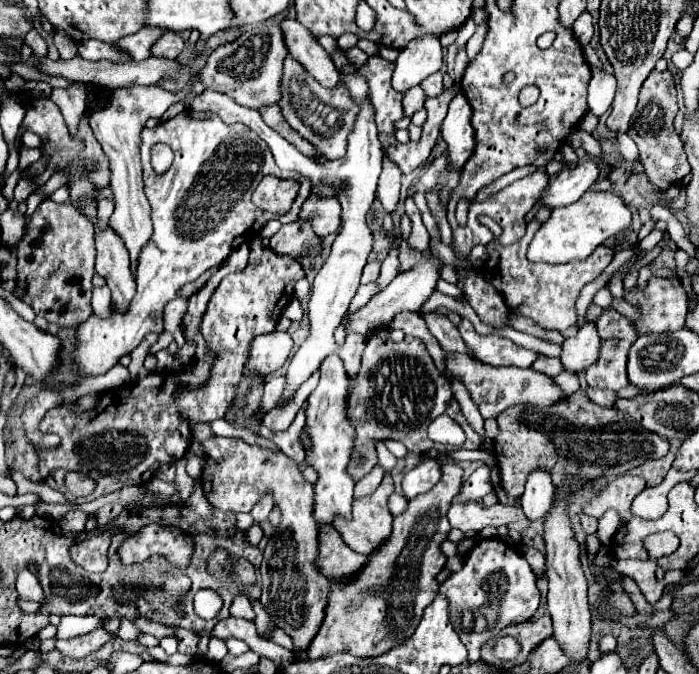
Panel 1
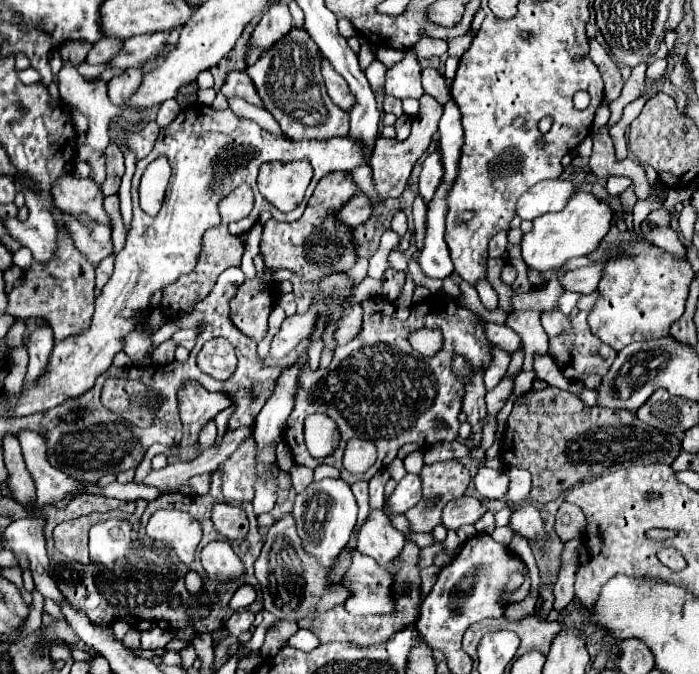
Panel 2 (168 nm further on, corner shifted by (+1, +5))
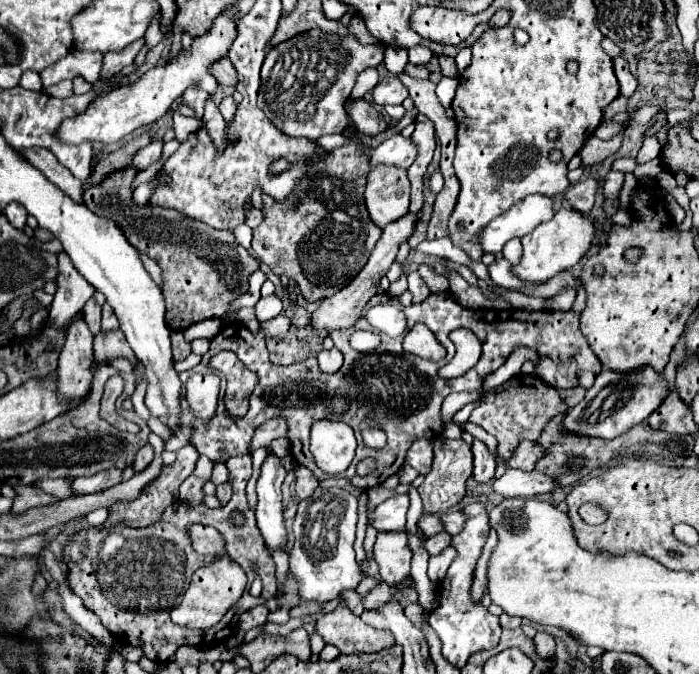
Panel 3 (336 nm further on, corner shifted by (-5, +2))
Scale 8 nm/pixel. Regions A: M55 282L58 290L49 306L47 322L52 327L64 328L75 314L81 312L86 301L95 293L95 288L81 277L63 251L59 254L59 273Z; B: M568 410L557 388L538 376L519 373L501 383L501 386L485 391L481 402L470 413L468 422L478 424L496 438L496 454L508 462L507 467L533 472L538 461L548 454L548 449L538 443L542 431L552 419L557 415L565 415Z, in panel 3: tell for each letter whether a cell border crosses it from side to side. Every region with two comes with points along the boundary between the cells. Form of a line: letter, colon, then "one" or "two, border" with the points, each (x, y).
A: one
B: two, border (537, 441), (525, 439), (507, 461)

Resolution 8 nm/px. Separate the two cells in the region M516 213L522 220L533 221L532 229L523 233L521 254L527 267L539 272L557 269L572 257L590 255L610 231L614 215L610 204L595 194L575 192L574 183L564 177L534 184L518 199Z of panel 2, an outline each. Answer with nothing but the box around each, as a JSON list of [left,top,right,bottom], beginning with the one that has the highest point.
[[516,177,575,221],[522,191,612,272]]

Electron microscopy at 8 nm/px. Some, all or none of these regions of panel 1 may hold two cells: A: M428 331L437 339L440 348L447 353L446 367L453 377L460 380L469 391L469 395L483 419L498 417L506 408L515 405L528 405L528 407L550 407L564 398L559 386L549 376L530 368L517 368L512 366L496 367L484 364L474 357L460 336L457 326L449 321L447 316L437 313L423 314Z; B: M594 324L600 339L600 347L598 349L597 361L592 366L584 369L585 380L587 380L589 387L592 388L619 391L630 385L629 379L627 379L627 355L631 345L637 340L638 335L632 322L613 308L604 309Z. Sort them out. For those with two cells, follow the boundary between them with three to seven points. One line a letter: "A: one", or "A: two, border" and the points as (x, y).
A: two, border (447, 354), (464, 352), (474, 358)
B: one

